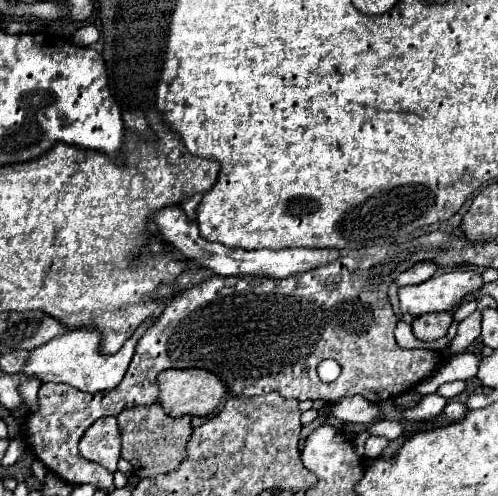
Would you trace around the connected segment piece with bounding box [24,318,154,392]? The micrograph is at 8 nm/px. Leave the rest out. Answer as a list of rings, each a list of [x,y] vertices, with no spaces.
[[[154,318],[144,320],[134,334],[124,342],[124,346],[114,352],[114,354],[104,354],[100,352],[100,344],[102,344],[102,332],[96,328],[84,328],[84,330],[72,330],[64,336],[58,336],[56,340],[50,340],[50,344],[44,344],[40,348],[34,348],[30,352],[28,364],[24,368],[26,374],[34,374],[40,376],[40,380],[46,382],[60,382],[60,384],[70,384],[78,390],[84,392],[100,392],[100,390],[112,390],[120,384],[120,380],[124,378],[130,360],[134,356],[134,348],[138,344],[138,340],[154,326]]]

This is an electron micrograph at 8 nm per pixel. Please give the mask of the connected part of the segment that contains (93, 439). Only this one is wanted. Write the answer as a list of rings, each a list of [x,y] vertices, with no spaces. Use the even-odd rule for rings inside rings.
[[[106,416],[96,420],[80,438],[80,454],[86,460],[98,462],[110,472],[116,472],[116,464],[120,458],[120,434],[114,416]]]

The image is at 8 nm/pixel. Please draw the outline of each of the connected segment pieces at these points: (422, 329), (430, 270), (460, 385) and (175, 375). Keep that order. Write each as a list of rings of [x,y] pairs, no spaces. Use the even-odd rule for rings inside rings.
[[[432,312],[424,316],[416,316],[412,322],[412,332],[418,340],[434,342],[448,334],[450,324],[452,324],[452,316],[448,312]]]
[[[432,260],[418,262],[418,264],[414,264],[412,268],[404,270],[402,274],[398,274],[396,284],[398,284],[398,286],[404,286],[404,284],[420,284],[420,282],[426,282],[428,278],[434,276],[436,268],[438,268],[438,266],[436,266],[436,262],[432,262]]]
[[[448,382],[448,384],[442,384],[436,392],[440,394],[440,396],[444,396],[444,398],[454,398],[454,396],[460,396],[462,392],[464,392],[464,388],[466,388],[466,384],[464,382]]]
[[[200,368],[164,370],[158,376],[158,386],[160,386],[158,402],[164,406],[168,416],[182,416],[182,414],[188,414],[188,416],[208,416],[230,394],[228,386],[216,374],[212,374],[208,370],[200,370]]]

